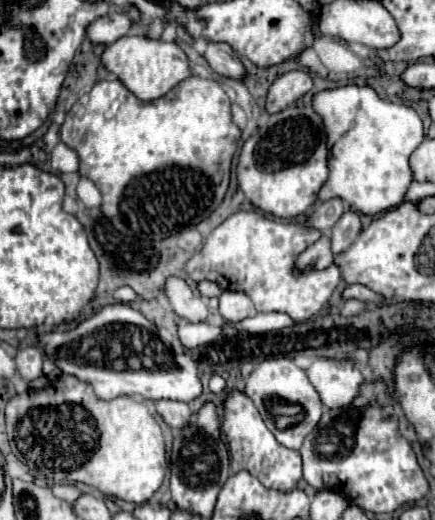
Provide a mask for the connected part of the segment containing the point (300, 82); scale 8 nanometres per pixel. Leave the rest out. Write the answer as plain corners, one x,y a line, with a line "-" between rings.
289,71
275,79
267,95
267,113
283,111
287,105
295,103
299,97
309,93
313,87
313,79
307,71

